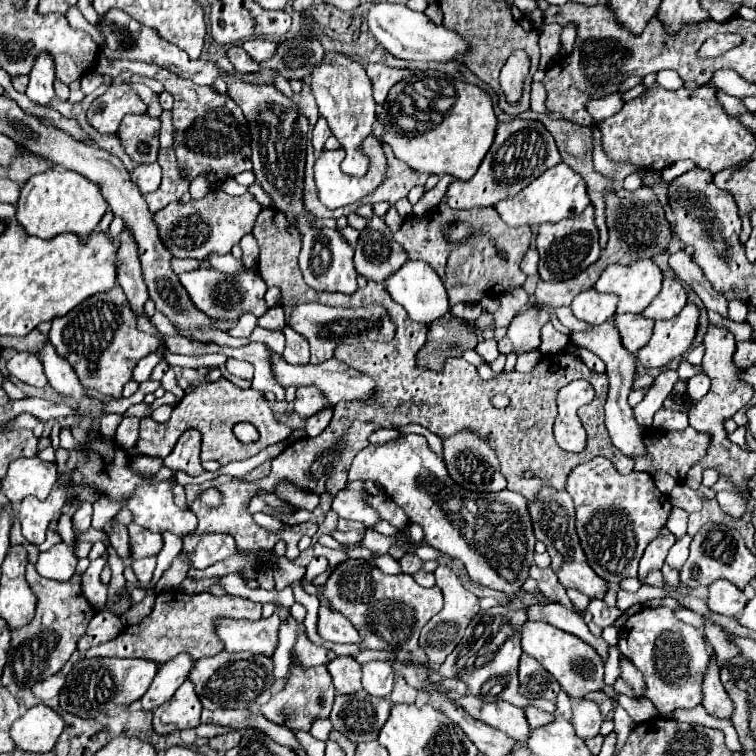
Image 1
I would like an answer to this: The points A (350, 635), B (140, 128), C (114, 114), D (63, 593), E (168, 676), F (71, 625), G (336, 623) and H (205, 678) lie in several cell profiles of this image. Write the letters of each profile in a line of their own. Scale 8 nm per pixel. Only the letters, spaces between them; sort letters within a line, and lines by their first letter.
A G
B
C
D F
E
H

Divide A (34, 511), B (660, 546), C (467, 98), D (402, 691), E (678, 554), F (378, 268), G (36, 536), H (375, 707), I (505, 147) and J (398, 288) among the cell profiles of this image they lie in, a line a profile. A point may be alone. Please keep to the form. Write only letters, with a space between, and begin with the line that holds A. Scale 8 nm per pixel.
A G
B
C
D
E
F
H
I
J

